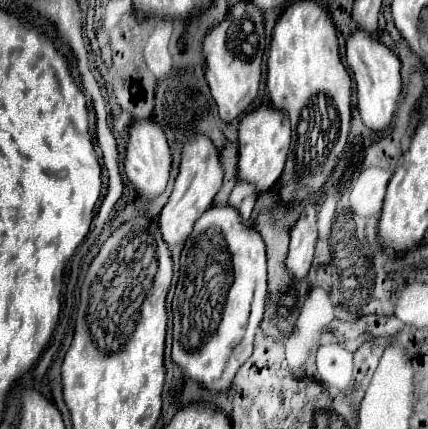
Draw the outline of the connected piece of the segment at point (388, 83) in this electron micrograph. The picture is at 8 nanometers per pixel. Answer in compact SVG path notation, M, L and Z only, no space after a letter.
M357 30L347 38L347 64L353 70L353 78L357 84L357 100L359 100L359 114L363 124L375 132L385 130L393 114L397 110L399 94L403 88L401 80L401 62L399 58L379 40L369 38L365 32Z

